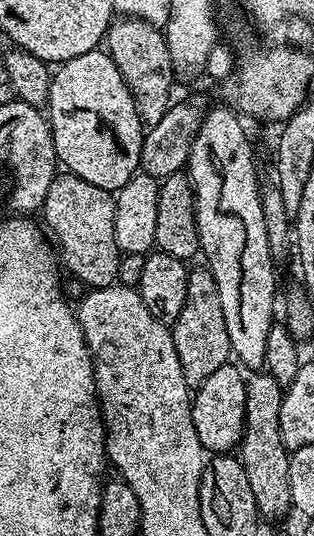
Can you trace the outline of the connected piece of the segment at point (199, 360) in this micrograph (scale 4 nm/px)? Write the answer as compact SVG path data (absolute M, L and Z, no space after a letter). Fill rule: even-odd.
M193 268L188 275L186 302L182 305L181 314L170 327L174 339L174 349L182 366L183 378L190 387L200 385L210 375L225 365L231 358L229 335L226 332L226 321L223 318L221 296L217 284L207 268Z

